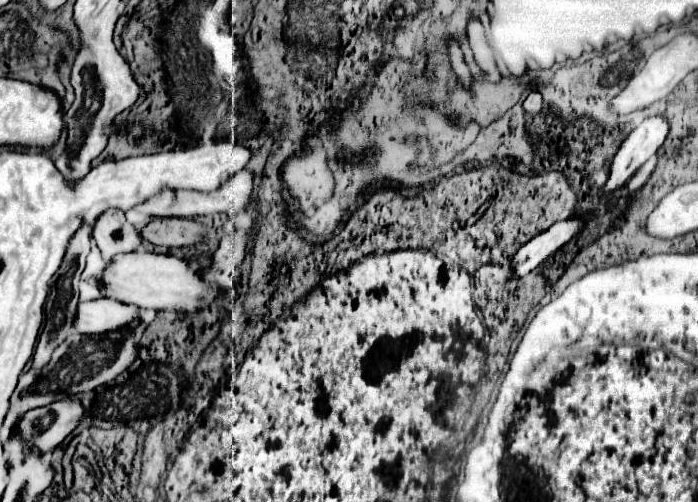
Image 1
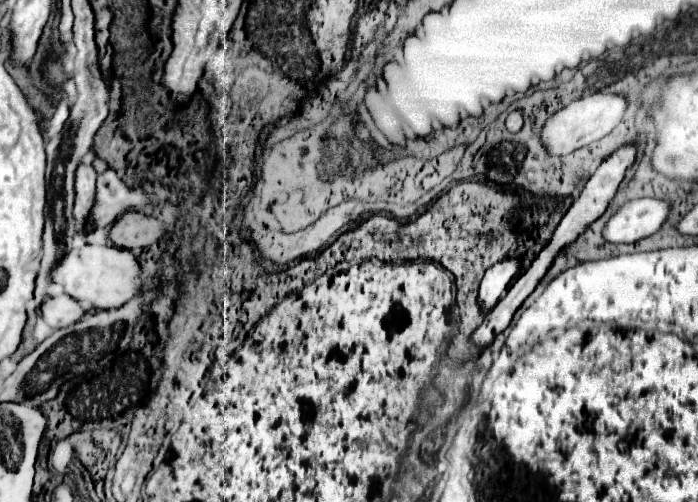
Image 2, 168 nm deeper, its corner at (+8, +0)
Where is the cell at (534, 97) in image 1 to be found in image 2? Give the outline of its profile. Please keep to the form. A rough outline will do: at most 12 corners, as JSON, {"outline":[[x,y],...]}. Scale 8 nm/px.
{"outline":[[512,110],[506,118],[506,130],[514,134],[524,122],[520,110]]}

